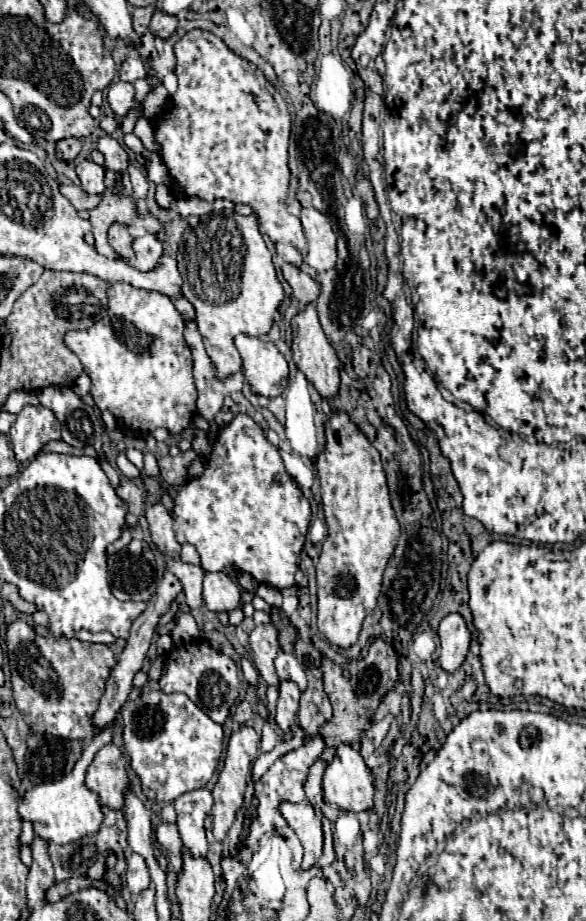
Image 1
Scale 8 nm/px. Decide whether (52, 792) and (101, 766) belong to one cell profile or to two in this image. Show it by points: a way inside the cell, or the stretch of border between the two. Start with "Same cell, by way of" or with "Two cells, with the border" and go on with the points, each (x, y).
Two cells, with the border (103, 806), (100, 797), (88, 789), (85, 778), (88, 767), (94, 760), (94, 755), (104, 745), (112, 742)

